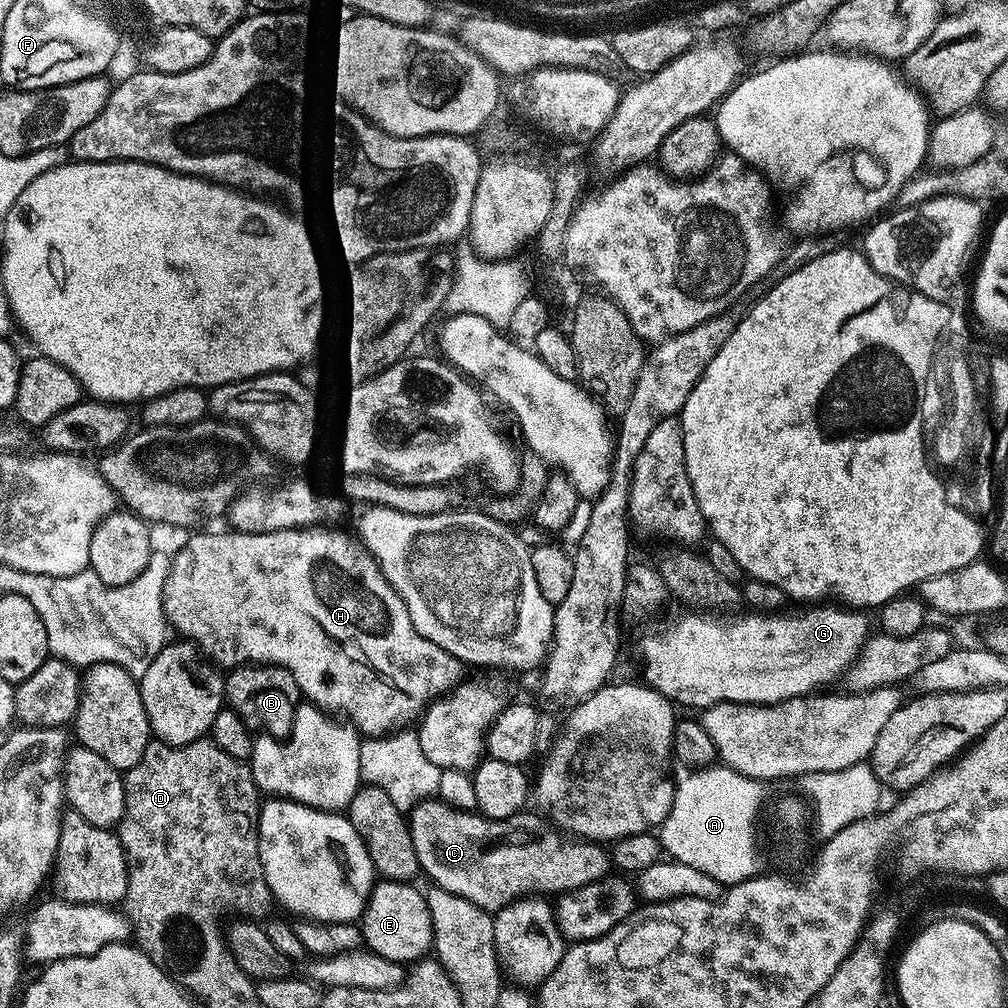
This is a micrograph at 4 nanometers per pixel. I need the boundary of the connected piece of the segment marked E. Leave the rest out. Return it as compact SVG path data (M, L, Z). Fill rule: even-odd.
M381 879L373 883L362 917L362 940L367 951L382 954L382 958L390 958L402 965L429 955L433 947L431 914L425 893L419 892L416 886L403 880Z

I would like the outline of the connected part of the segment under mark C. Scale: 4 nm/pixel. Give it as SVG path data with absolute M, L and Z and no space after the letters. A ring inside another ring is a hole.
M429 798L414 805L406 819L410 838L414 838L414 854L418 854L421 873L425 877L428 875L435 887L495 914L508 904L533 894L567 894L609 875L610 856L603 843L566 838L559 827L553 826L543 815L540 816L525 810L505 820L491 820L488 816L480 815L479 811L463 812L461 808L450 806L444 800Z

